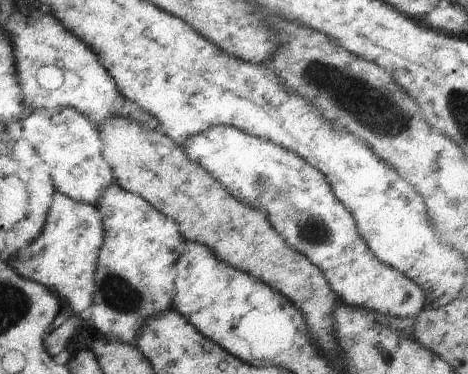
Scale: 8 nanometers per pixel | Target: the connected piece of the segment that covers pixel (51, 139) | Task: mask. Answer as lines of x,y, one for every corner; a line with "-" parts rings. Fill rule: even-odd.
74,108
58,109
58,111
34,111
38,117
28,117
26,139
36,147
36,153
44,163
44,171
52,177
60,177
64,185
58,192
72,193
71,198
77,202
97,205
100,196
108,186
116,184
112,168
105,162
102,155
102,137
94,129
87,117
80,115
-
38,127
38,129
36,129
-
44,135
44,137
42,137

